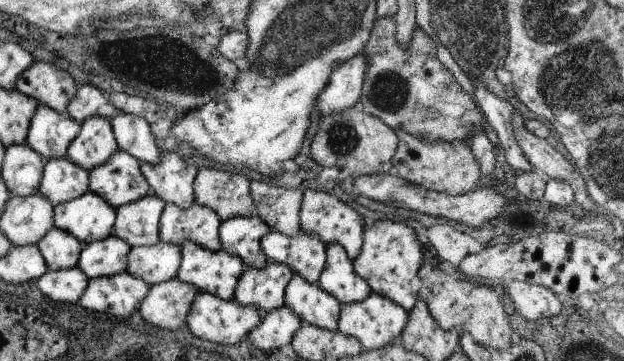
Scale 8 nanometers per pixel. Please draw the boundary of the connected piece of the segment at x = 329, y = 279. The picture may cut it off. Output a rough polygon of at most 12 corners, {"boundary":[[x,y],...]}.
{"boundary":[[326,246],[317,285],[341,305],[372,293],[345,249]]}

